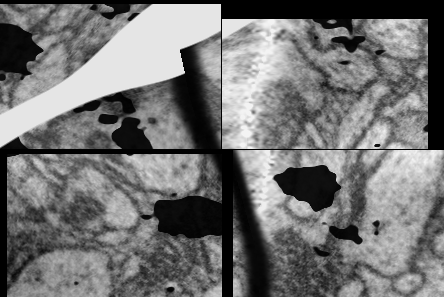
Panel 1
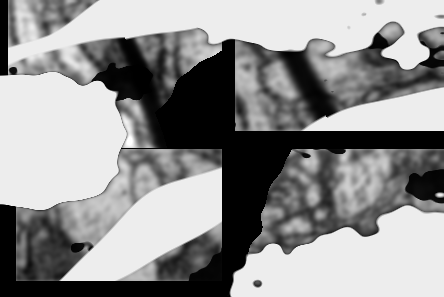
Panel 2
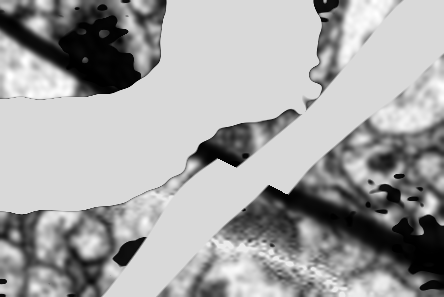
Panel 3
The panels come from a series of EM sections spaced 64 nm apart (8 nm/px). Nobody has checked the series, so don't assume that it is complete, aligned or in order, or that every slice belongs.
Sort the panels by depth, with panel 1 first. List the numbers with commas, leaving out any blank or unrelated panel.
1, 3, 2

